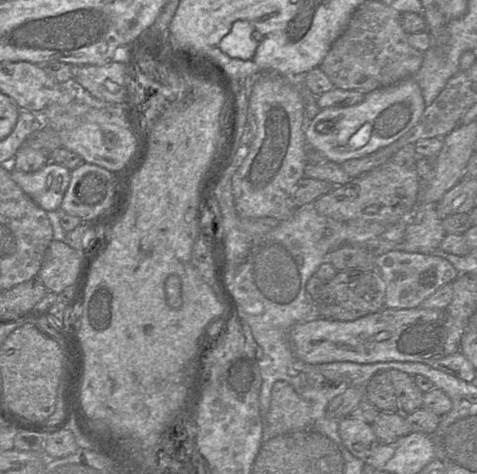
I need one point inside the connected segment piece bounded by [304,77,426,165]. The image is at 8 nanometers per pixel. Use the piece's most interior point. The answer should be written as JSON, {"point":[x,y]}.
{"point":[386,114]}

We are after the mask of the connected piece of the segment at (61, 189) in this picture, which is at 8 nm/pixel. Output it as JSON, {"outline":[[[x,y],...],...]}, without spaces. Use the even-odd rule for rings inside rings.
{"outline":[[[51,161],[36,172],[11,169],[9,174],[23,192],[45,211],[60,209],[71,178],[71,170]]]}

